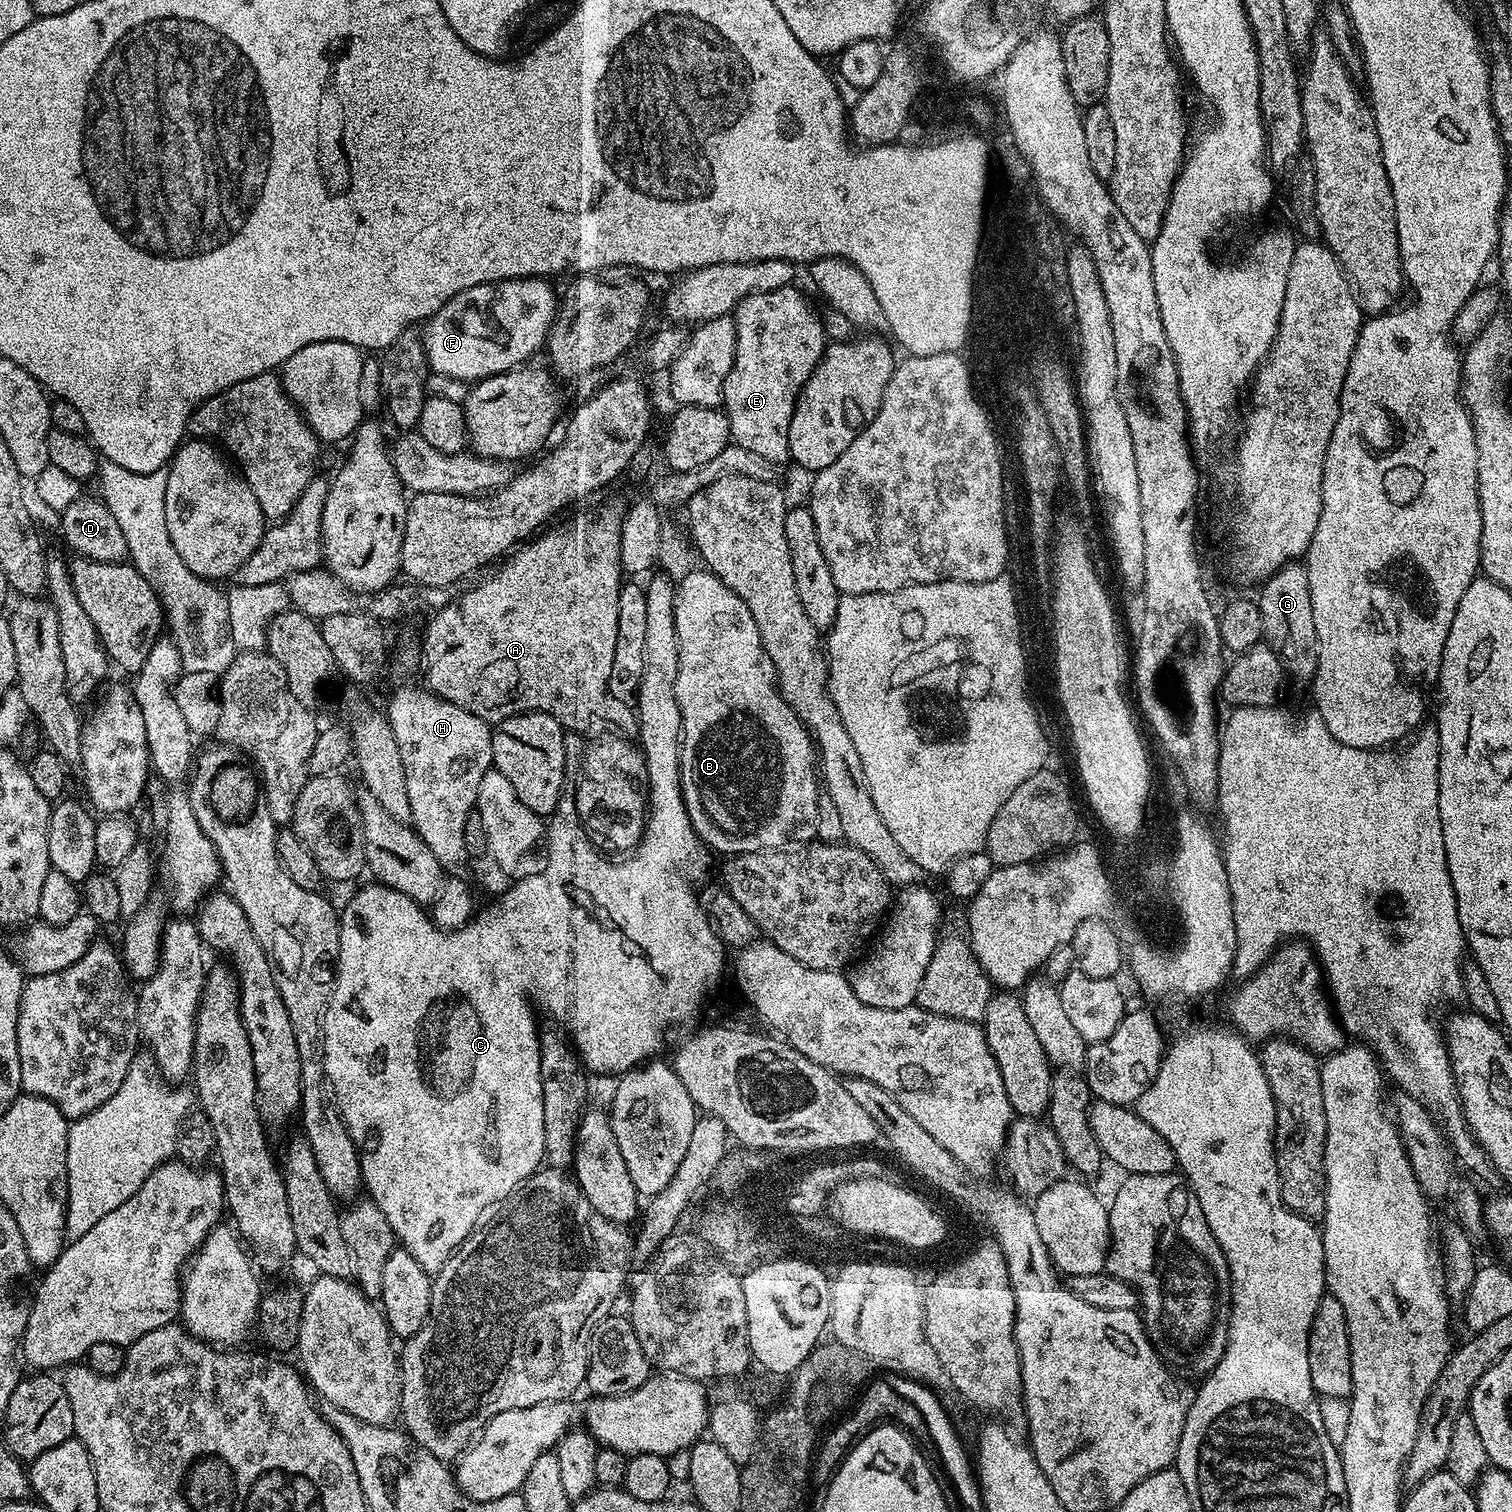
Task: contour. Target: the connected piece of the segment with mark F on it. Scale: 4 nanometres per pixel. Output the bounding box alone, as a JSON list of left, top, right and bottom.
[422,278,558,382]

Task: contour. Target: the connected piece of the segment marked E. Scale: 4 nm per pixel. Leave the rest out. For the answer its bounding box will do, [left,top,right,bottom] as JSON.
[722,286,826,466]

